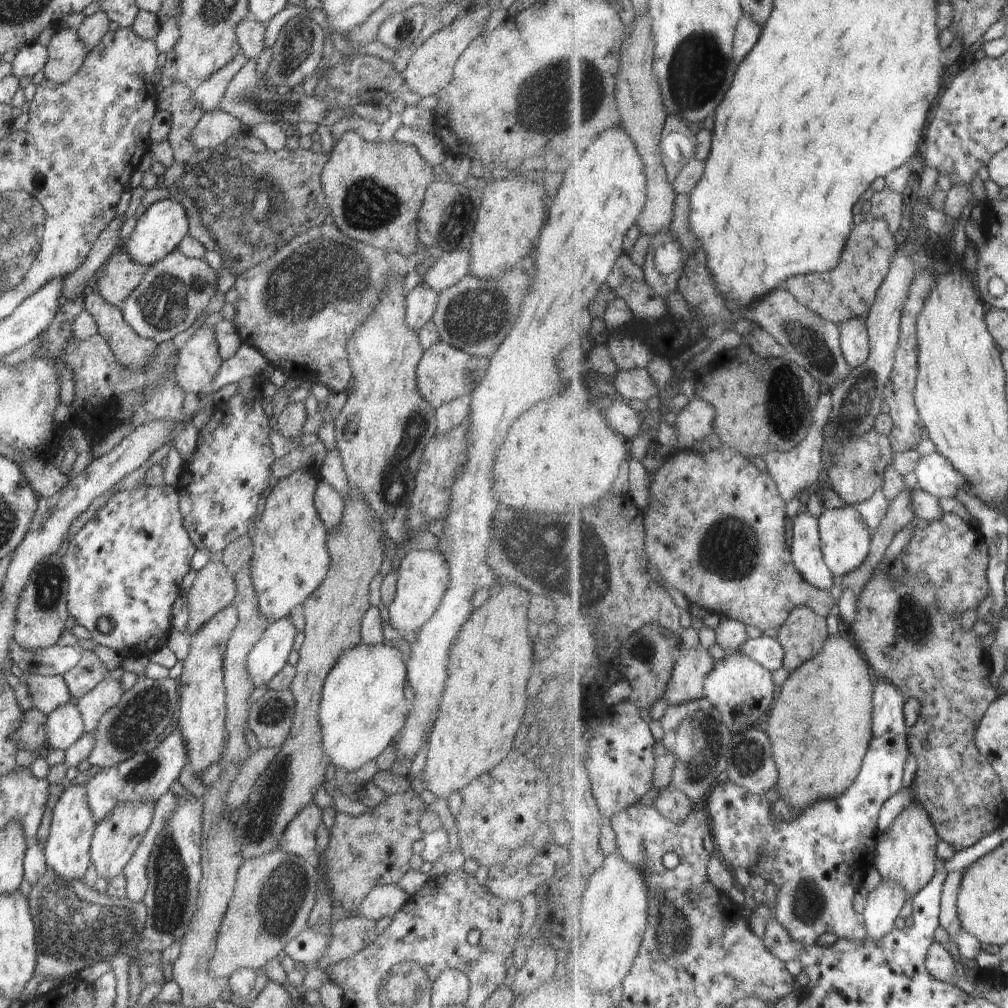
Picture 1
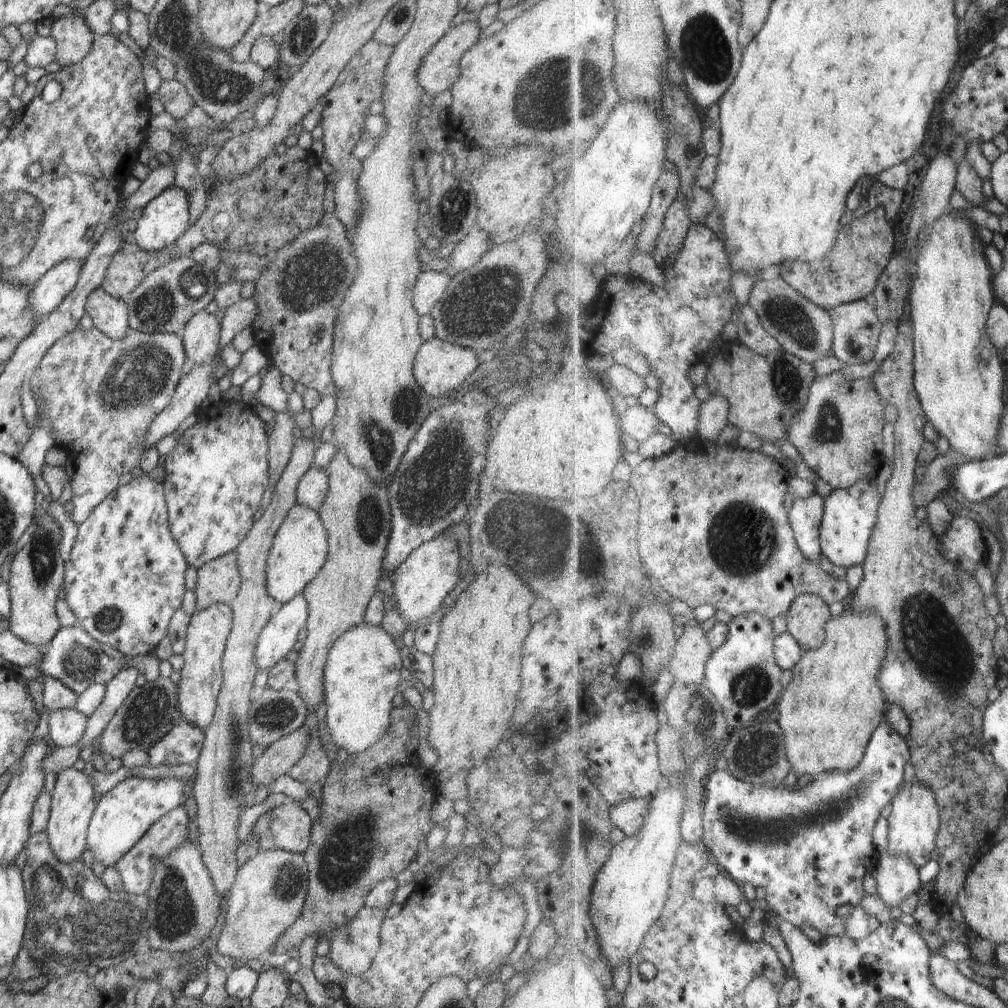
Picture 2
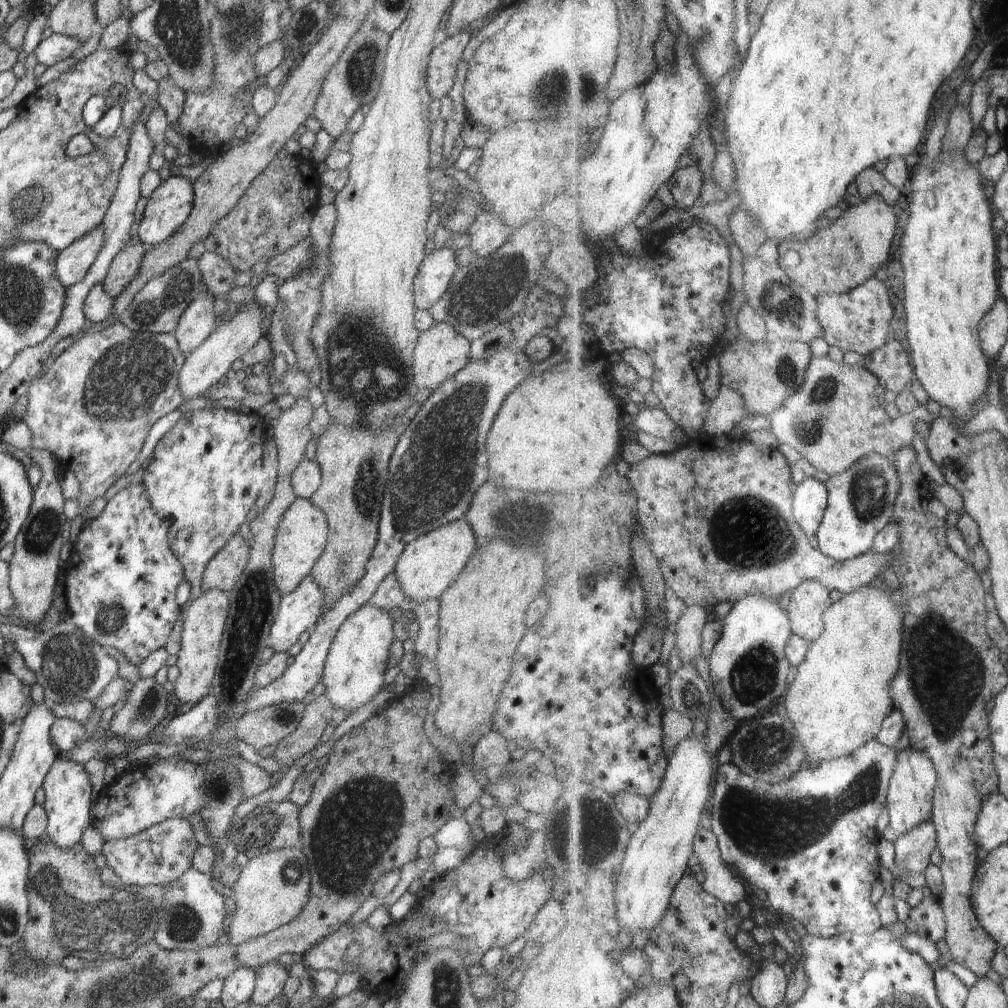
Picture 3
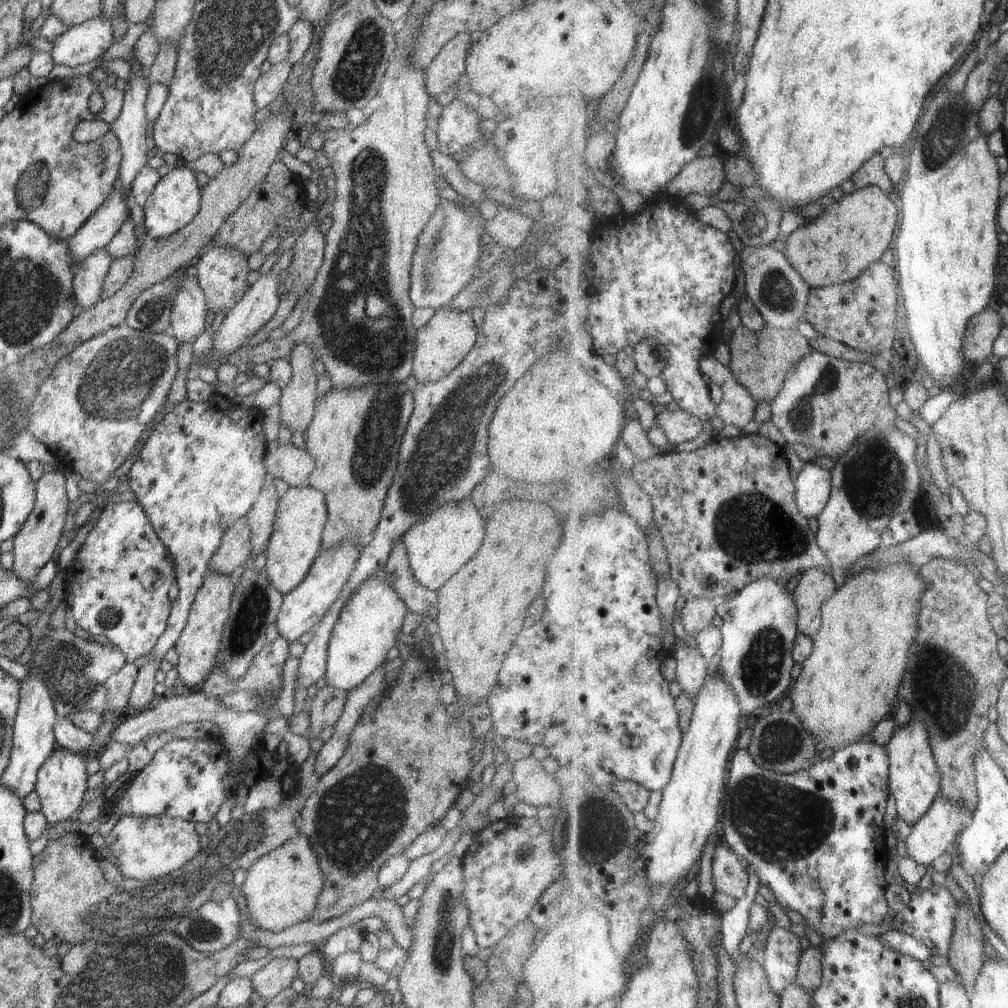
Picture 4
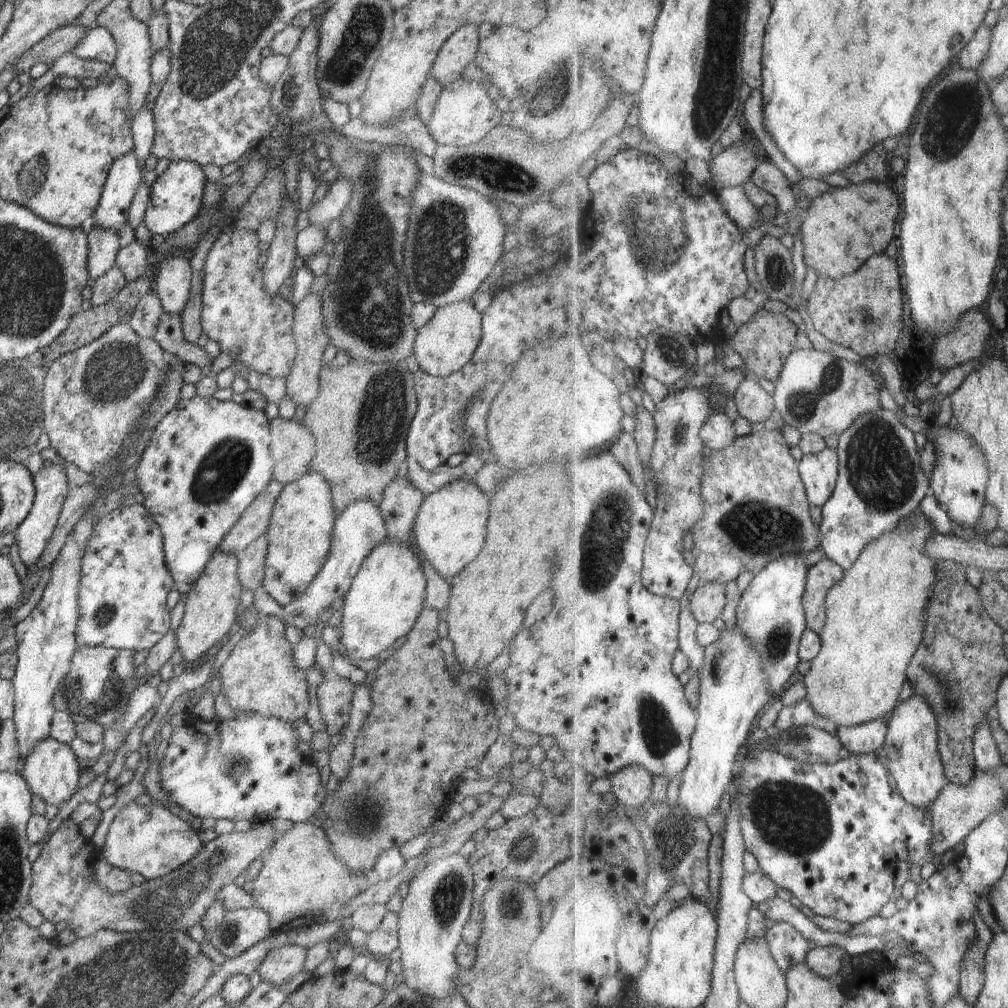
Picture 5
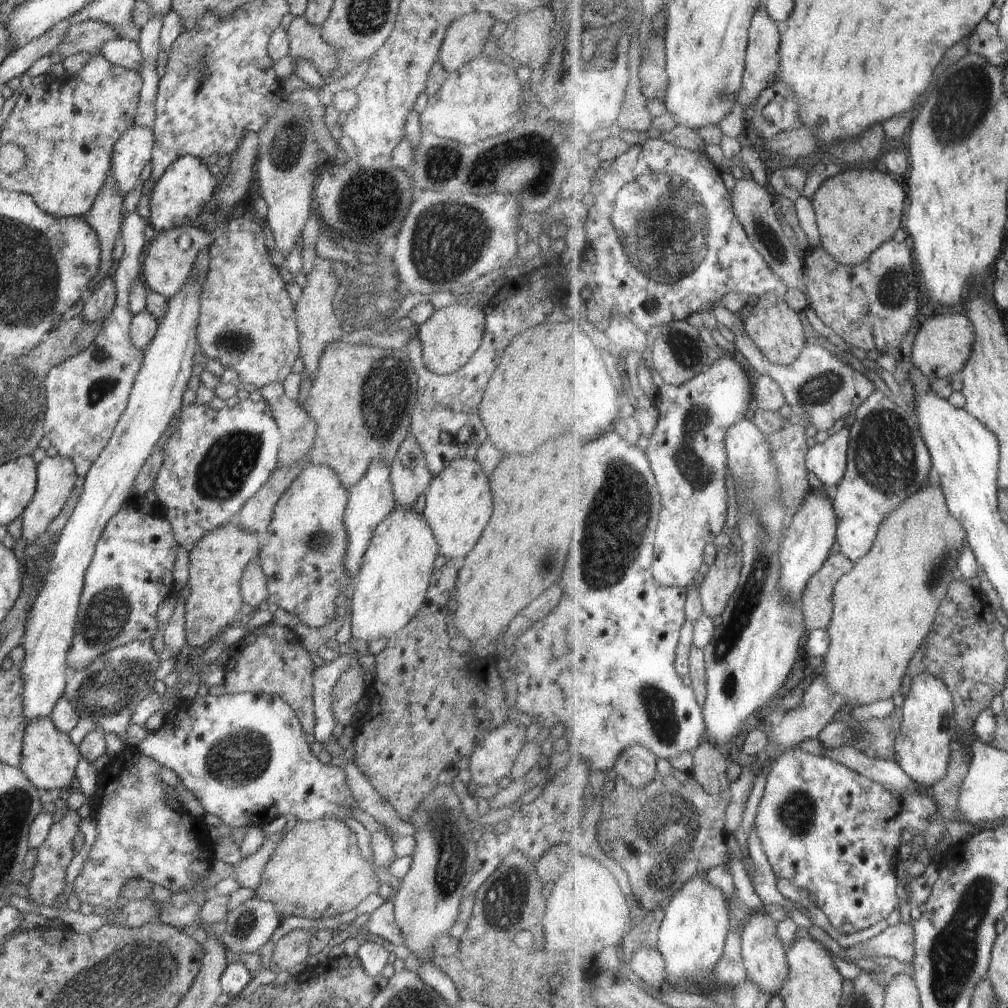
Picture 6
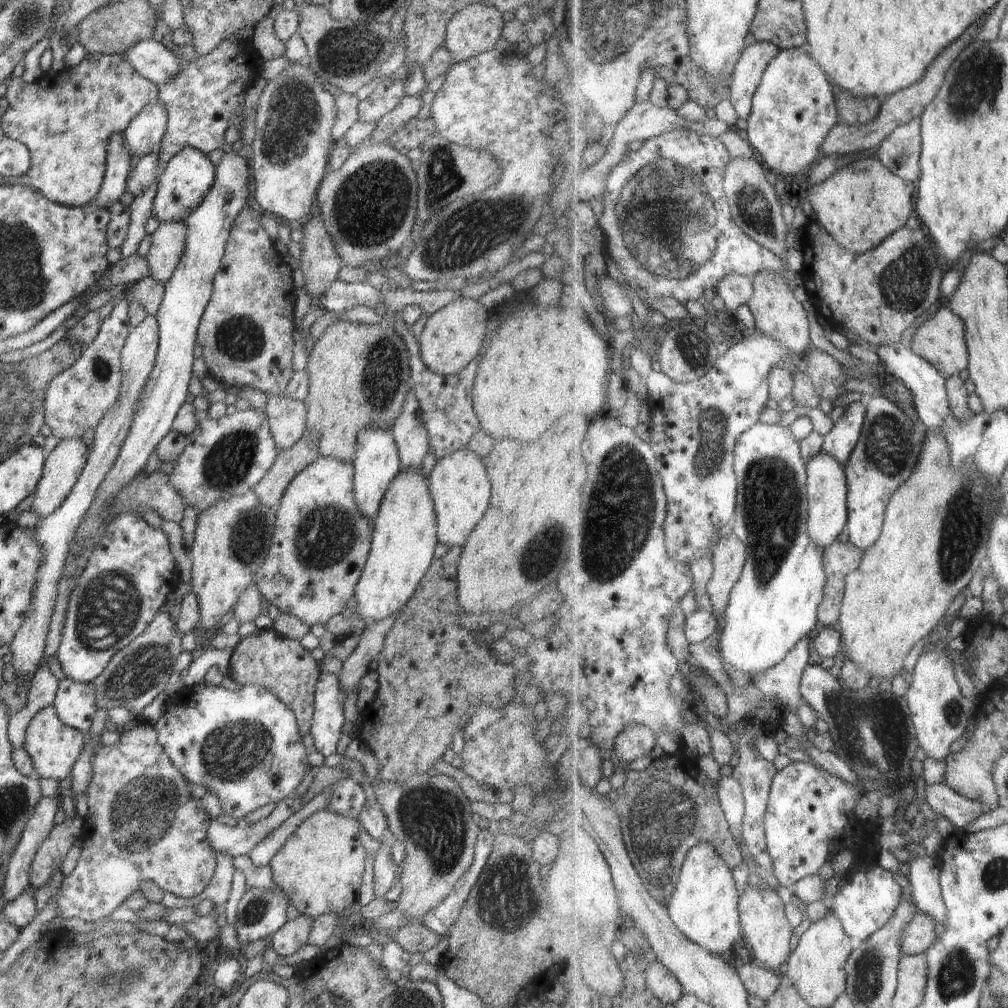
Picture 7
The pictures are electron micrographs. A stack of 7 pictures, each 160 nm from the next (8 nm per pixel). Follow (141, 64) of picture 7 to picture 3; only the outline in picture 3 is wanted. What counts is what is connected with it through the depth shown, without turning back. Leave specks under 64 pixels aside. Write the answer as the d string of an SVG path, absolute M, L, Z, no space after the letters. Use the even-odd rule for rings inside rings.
M53 33L39 42L35 48L35 54L38 63L49 67L65 58L72 57L72 54L80 47L81 40L79 38Z

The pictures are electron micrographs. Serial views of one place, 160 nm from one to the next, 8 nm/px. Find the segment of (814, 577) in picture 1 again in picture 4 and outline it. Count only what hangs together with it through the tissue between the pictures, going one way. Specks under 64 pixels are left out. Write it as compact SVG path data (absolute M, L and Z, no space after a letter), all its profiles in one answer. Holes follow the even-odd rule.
M818 462L800 473L797 483L797 501L800 510L808 518L819 519L827 510L833 493L833 471Z

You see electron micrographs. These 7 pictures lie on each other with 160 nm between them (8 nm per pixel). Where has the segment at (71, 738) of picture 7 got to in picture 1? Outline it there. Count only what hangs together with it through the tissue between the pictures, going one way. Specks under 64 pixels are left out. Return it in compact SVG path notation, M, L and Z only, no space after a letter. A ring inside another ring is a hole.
M66 782L63 794L58 798L53 809L49 837L43 846L43 853L48 868L68 882L82 880L88 865L91 863L90 845L93 837L94 813L87 801L85 785Z

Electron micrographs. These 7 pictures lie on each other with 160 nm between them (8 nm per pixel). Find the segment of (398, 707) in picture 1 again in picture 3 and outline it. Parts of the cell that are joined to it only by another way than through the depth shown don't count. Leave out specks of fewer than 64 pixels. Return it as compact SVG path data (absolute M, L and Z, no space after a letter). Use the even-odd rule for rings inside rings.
M366 603L348 616L336 631L321 678L325 695L335 710L346 709L351 713L370 702L380 692L384 672L388 668L389 648L395 638L393 621L387 610Z

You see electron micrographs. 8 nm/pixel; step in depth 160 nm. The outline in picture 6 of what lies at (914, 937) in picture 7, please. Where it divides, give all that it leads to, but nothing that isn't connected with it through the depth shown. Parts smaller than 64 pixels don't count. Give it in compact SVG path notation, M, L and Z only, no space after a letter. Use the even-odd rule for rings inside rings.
M902 923L889 926L870 940L847 948L844 953L848 962L858 962L860 958L894 957L905 963L913 964L916 958L917 932L913 923Z

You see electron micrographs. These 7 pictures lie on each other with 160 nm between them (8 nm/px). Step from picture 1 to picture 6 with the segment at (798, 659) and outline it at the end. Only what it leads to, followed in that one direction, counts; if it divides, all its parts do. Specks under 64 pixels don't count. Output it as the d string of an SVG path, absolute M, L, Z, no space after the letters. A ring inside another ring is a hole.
M843 552L831 554L827 563L807 584L803 605L810 632L829 629L835 615L835 588L839 580L851 573L857 565Z

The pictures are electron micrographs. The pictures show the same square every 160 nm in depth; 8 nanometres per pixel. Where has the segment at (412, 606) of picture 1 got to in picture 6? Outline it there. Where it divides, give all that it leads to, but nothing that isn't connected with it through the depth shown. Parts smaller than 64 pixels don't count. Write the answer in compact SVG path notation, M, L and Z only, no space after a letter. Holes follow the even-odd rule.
M468 457L455 458L442 472L433 475L425 496L423 517L438 541L439 554L450 561L464 558L474 548L492 516L490 486L480 463Z

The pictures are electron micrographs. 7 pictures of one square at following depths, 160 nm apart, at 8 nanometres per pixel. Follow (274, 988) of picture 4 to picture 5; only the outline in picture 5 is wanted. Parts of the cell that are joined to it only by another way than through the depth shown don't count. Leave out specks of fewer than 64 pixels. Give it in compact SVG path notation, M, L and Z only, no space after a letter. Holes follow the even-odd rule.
M296 944L270 950L258 968L261 980L274 987L287 984L304 970L306 952L306 949Z

